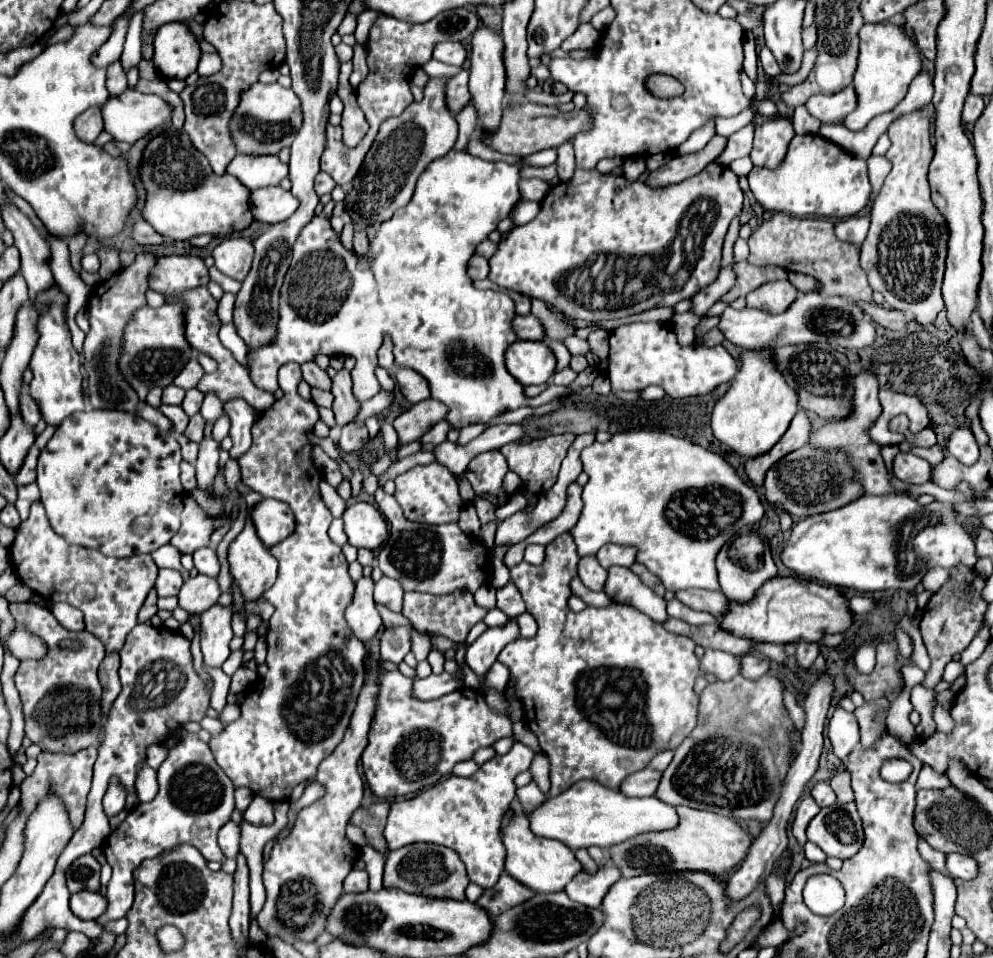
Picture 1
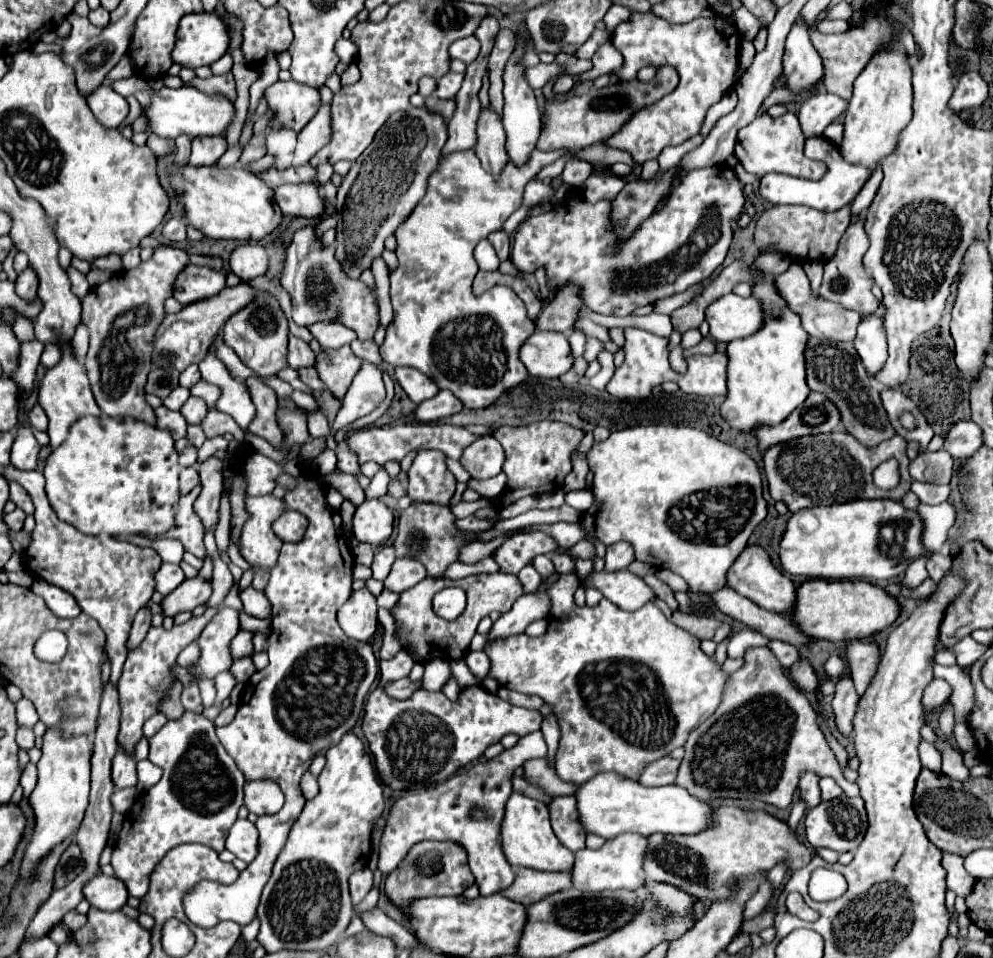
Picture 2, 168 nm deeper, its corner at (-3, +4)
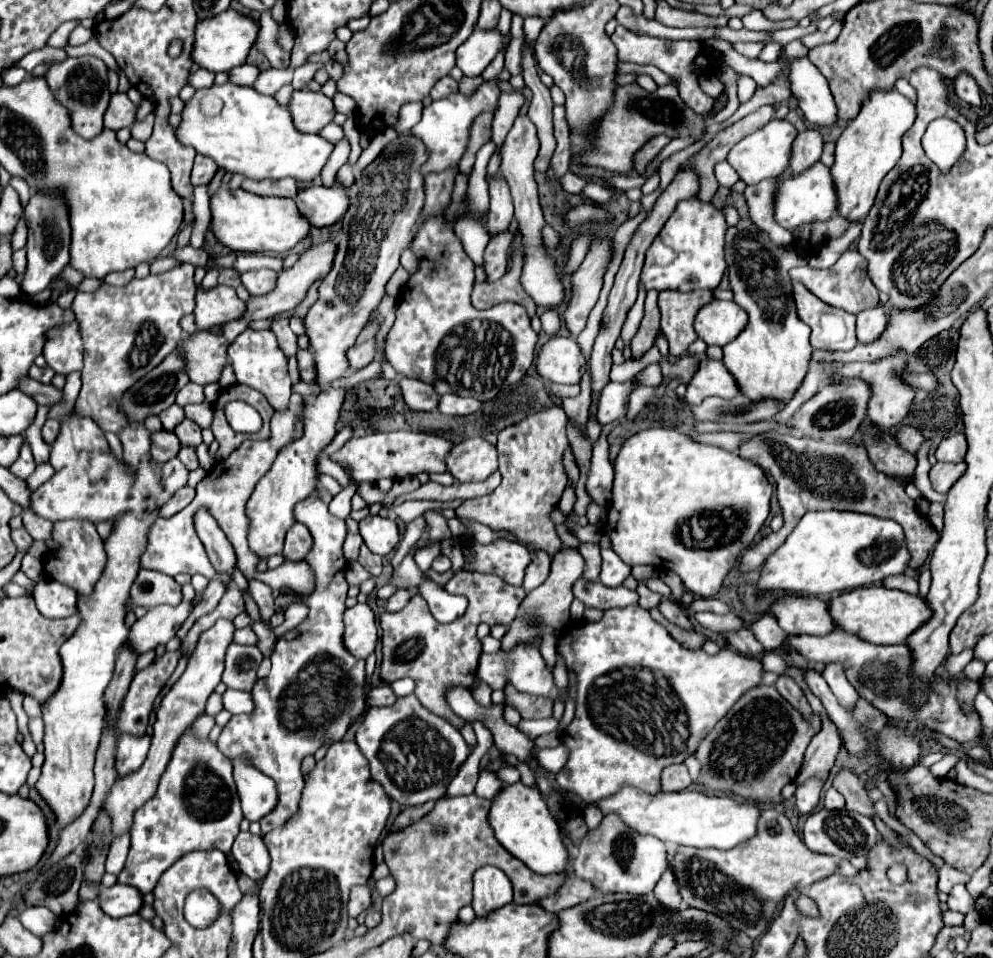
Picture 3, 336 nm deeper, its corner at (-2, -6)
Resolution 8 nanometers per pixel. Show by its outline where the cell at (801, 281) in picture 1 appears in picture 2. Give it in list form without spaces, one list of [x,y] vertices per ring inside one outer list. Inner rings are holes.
[[[862,218],[852,222],[844,232],[836,254],[824,264],[824,280],[820,286],[820,296],[832,302],[842,304],[844,308],[854,308],[860,314],[874,314],[878,308],[878,298],[872,294],[872,276],[866,272],[862,264],[862,256],[868,248],[866,232],[862,228]]]

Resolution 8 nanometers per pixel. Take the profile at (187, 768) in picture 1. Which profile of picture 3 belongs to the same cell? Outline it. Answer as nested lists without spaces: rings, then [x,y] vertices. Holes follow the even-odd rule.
[[[187,730],[181,734],[181,742],[173,748],[173,758],[159,780],[155,796],[133,816],[131,848],[117,880],[137,888],[141,894],[149,894],[161,874],[183,854],[213,848],[229,854],[231,844],[239,834],[241,820],[243,812],[233,780],[231,760],[219,752],[215,742],[199,738],[193,730]]]

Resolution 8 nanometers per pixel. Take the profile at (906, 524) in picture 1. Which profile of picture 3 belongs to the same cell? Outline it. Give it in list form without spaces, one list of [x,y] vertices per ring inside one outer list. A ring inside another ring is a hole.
[[[809,512],[799,520],[785,544],[767,558],[757,586],[759,590],[797,594],[835,594],[903,574],[907,564],[909,550],[903,540],[903,528],[897,522],[857,512]]]

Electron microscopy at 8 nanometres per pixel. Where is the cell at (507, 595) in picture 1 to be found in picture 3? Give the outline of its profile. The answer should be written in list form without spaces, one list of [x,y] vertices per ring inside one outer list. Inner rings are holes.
[[[539,550],[533,556],[533,562],[527,566],[525,580],[523,580],[523,590],[525,592],[529,592],[529,590],[533,590],[533,586],[541,586],[541,582],[545,582],[547,574],[549,574],[549,564],[551,564],[551,558],[549,558],[547,552]]]

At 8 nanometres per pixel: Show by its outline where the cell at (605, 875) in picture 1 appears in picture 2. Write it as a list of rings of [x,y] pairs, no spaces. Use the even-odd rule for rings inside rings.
[[[622,834],[612,840],[606,840],[602,848],[590,850],[582,848],[576,852],[576,862],[572,868],[574,888],[582,892],[602,892],[602,890],[638,890],[646,884],[644,874],[644,856],[648,848],[648,838],[640,834]]]

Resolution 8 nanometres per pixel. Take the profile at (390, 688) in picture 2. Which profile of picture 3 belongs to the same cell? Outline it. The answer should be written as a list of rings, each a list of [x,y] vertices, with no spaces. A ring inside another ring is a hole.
[[[379,686],[379,688],[369,688],[367,690],[367,704],[369,706],[391,706],[397,702],[397,694],[391,690],[391,686]]]

